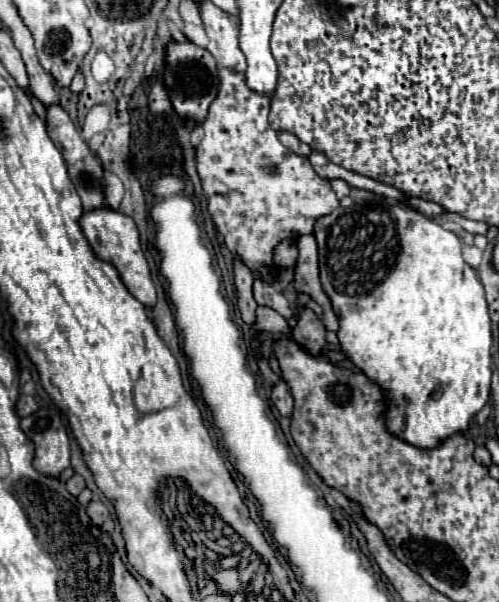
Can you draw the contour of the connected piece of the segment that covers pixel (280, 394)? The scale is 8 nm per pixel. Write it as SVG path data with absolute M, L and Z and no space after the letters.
M283 380L273 388L271 400L277 406L281 416L285 416L285 418L291 416L291 412L293 412L293 396L291 396L291 392L289 392L289 388L287 388L287 384Z

